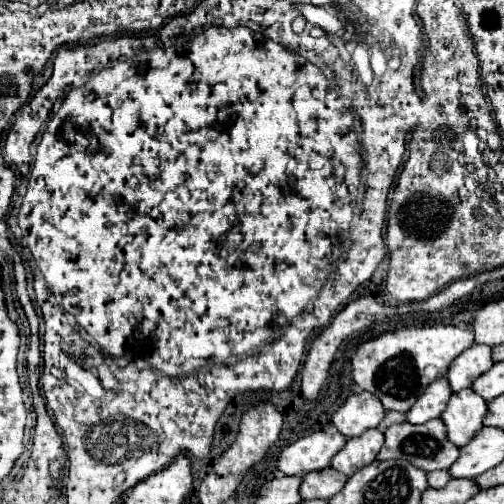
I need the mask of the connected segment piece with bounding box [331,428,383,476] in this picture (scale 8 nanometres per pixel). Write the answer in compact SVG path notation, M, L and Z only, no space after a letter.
M373 428L365 430L361 436L347 440L347 444L333 456L331 468L351 476L359 468L371 464L383 446L383 432Z

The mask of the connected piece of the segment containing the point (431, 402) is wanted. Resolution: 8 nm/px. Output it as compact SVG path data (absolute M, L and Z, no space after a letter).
M437 378L435 382L431 382L427 386L427 390L419 396L419 400L413 404L413 408L405 414L405 420L413 422L413 424L423 424L427 420L439 418L449 396L451 396L451 388L447 386L447 380Z

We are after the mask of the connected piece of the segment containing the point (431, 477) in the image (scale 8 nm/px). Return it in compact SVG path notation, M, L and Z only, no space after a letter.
M437 470L437 472L427 474L427 482L431 488L443 488L449 480L451 480L451 476L447 470Z

